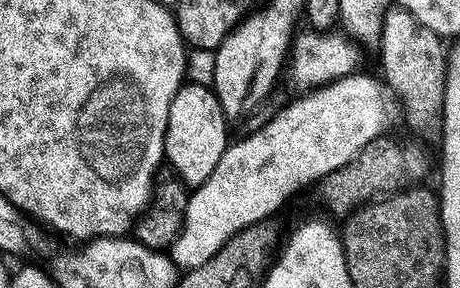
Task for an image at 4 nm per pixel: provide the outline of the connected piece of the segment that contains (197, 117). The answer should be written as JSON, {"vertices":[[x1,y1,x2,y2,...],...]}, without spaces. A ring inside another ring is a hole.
{"vertices":[[183,83,170,104,167,117,164,155,167,165,189,188,201,186,228,147,227,119,223,117,215,91,205,83]]}

